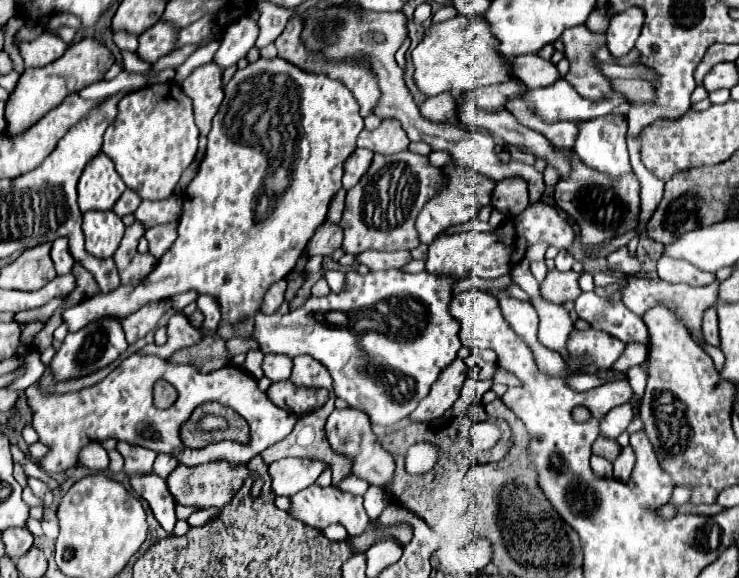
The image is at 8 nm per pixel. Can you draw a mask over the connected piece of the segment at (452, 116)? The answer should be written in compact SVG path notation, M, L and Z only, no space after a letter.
M436 94L427 98L419 108L422 116L434 122L456 122L456 100L452 94Z

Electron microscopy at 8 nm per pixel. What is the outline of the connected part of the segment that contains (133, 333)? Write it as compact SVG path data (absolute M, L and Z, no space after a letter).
M170 300L148 302L148 306L142 306L140 310L136 310L136 314L130 314L128 318L124 318L122 326L124 326L128 342L134 344L138 338L142 338L150 330L154 330L156 324L158 324L158 320L162 318L162 314L166 310L170 310L170 308L172 308Z

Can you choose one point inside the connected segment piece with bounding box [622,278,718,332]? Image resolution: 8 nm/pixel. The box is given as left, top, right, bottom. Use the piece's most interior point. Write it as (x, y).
(688, 303)

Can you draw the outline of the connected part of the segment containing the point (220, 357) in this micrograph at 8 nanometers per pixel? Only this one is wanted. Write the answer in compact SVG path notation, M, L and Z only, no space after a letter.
M206 336L200 344L194 344L190 348L176 350L168 362L172 364L192 364L200 372L212 372L228 364L226 354L226 342L220 336Z

